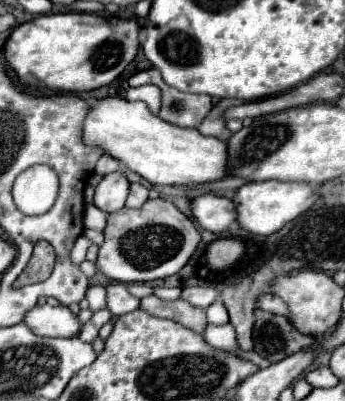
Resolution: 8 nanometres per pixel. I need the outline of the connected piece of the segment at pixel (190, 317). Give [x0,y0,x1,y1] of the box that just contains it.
[140,295,206,333]

